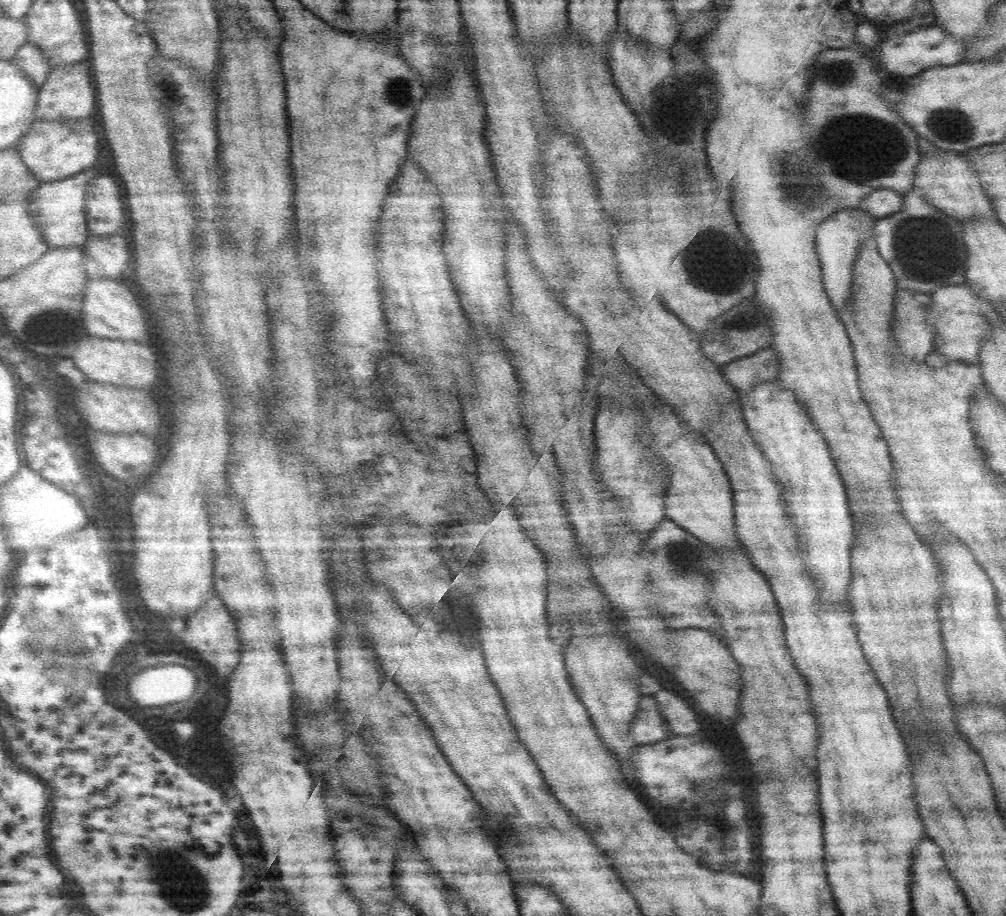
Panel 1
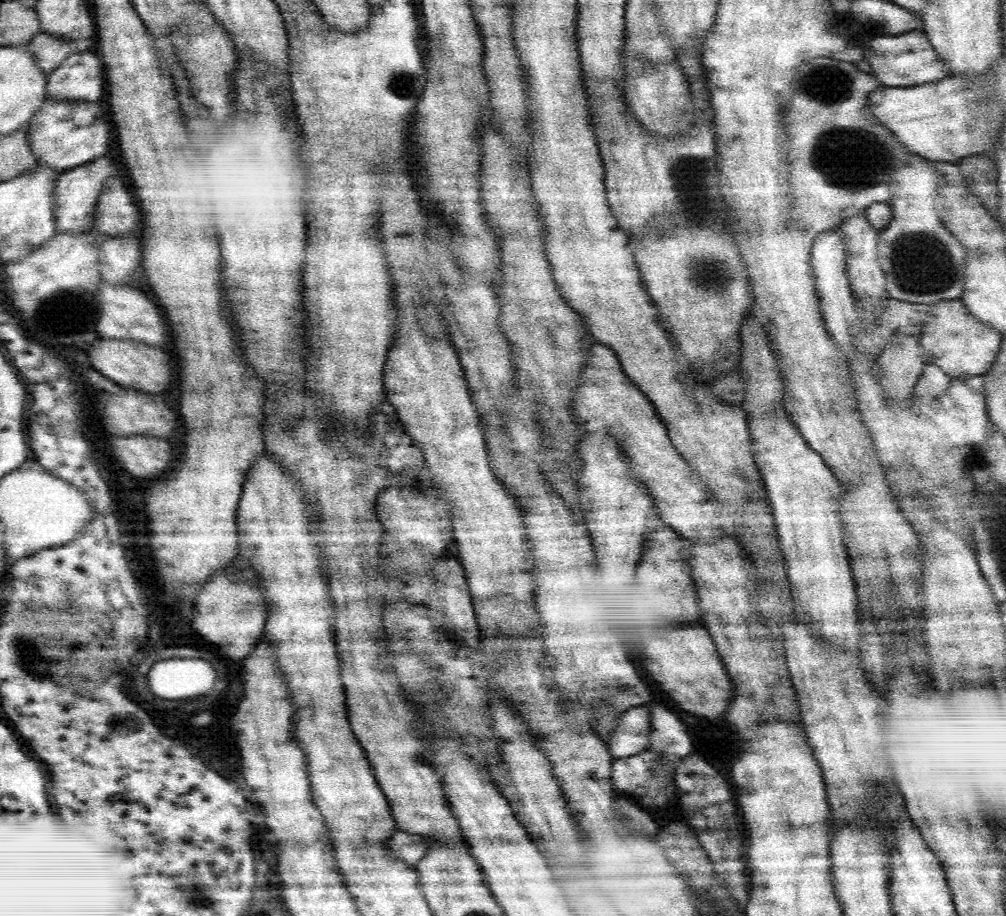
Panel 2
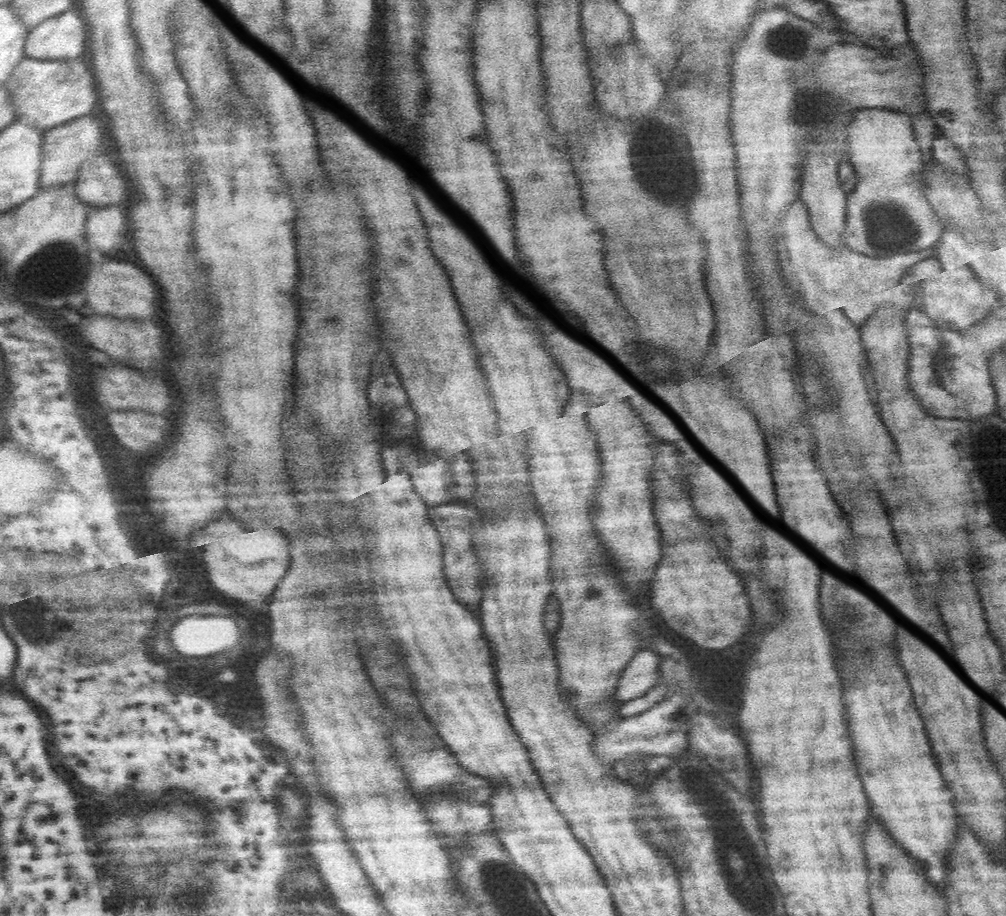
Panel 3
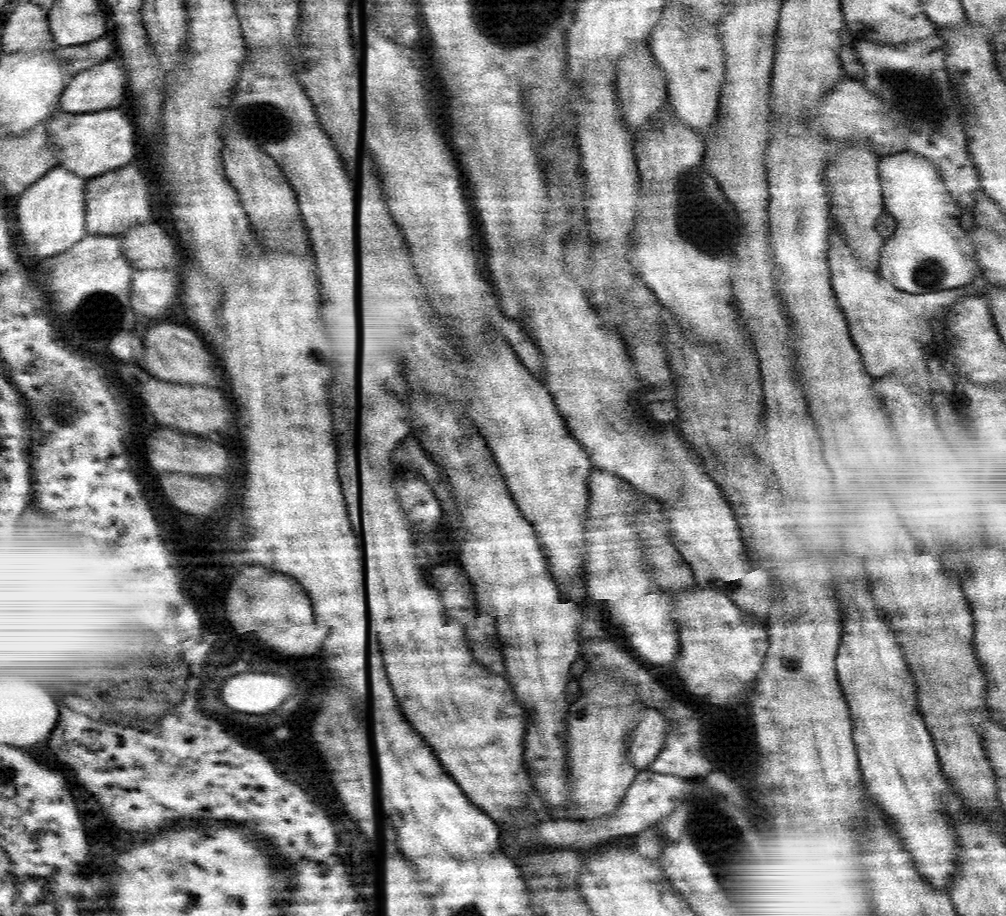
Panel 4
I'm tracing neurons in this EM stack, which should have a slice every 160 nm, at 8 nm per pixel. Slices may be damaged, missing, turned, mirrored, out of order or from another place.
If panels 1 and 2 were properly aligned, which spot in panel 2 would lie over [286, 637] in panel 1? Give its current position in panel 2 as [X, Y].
[291, 629]

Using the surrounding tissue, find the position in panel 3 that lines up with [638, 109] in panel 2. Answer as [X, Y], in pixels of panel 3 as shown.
[599, 73]

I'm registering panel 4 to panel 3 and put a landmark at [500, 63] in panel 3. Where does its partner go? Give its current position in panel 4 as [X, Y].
[540, 98]

